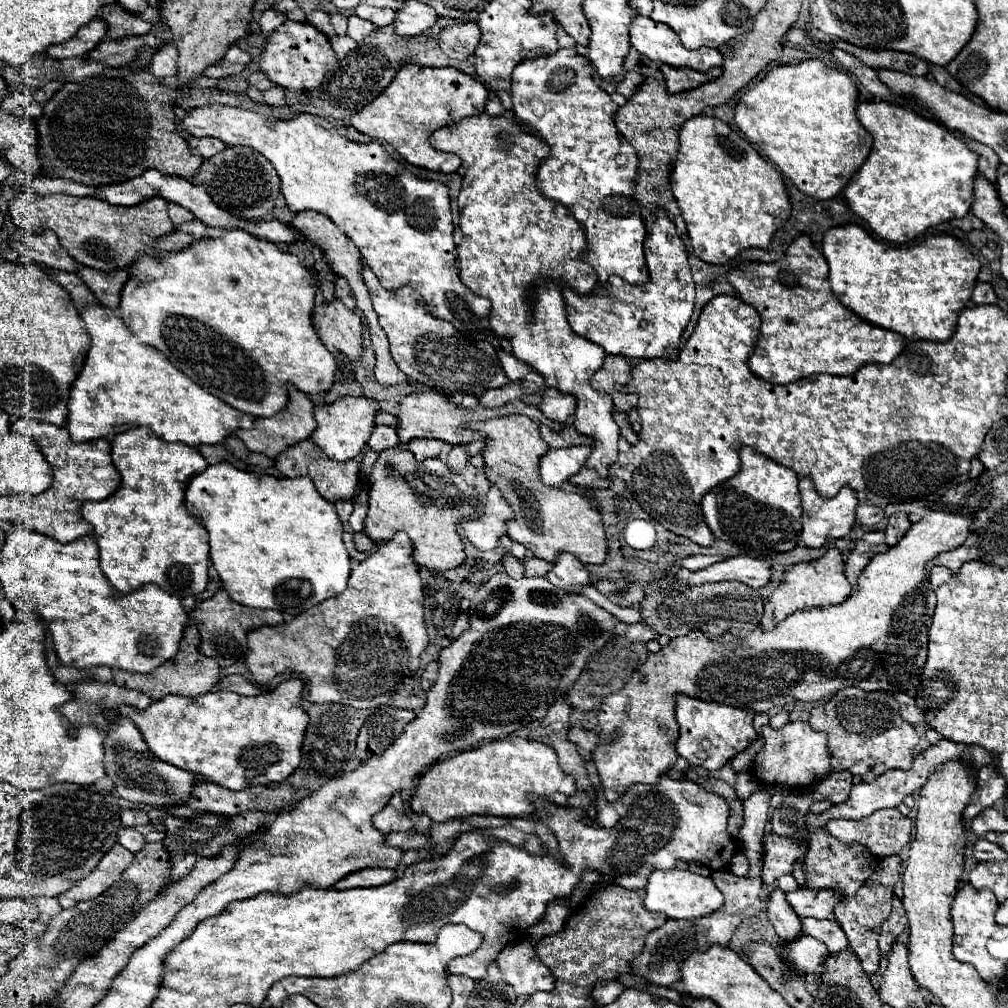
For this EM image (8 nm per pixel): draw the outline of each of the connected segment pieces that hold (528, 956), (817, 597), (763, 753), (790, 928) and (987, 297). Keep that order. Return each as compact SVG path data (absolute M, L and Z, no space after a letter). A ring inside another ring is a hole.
M527 940L507 944L499 952L495 962L503 974L503 980L519 996L531 996L539 990L553 990L555 986L551 970L545 964L541 964L533 944Z
M829 548L825 556L813 562L797 562L791 568L787 568L781 584L777 590L767 598L765 602L765 612L761 618L763 628L773 628L777 622L793 614L795 610L807 610L815 606L827 606L827 604L837 604L845 600L851 594L851 584L847 576L843 574L845 562L841 558L841 552L837 548Z
M789 722L783 728L775 730L769 724L761 730L763 748L755 756L753 774L761 774L763 786L785 786L785 788L807 788L813 782L827 778L831 774L829 752L827 752L827 736L823 732L815 732L807 722Z
M781 888L771 890L765 898L765 904L767 916L781 940L793 940L801 934L801 920L795 912L791 912L791 906L787 904L785 892Z
M979 282L973 290L973 302L975 304L995 304L997 296L995 296L993 286L989 282Z

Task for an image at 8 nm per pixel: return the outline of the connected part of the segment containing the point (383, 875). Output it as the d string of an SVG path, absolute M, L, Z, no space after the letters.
M383 868L383 870L357 870L355 874L347 874L343 882L337 882L335 888L349 890L349 888L369 888L369 886L381 886L395 880L395 870Z

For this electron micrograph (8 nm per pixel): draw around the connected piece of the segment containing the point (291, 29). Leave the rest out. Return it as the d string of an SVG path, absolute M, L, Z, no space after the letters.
M287 20L267 38L265 46L261 48L259 68L277 86L291 92L307 92L307 90L315 90L321 84L323 76L329 70L337 68L337 58L329 44L329 38L323 36L323 32L319 32L307 22Z

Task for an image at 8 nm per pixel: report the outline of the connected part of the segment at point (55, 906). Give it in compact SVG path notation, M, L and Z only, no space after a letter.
M39 896L39 898L31 898L31 902L39 908L39 912L41 912L41 914L55 916L55 914L59 914L59 912L61 912L61 906L59 906L57 898L43 898L43 896Z

